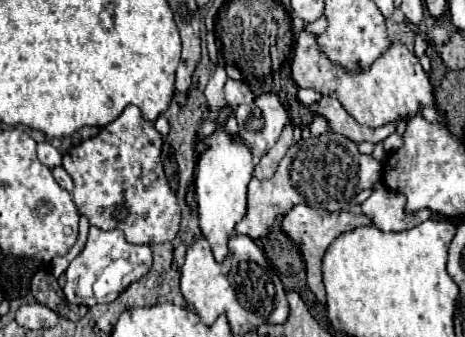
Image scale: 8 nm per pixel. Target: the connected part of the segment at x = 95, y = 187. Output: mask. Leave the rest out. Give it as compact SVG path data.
M128 105L122 115L106 125L100 135L82 141L80 145L72 147L68 153L64 153L62 167L70 173L74 181L72 199L82 215L88 217L90 225L112 231L122 229L128 243L134 245L158 245L172 241L178 233L178 225L182 219L180 203L174 191L168 185L168 179L164 175L164 163L162 163L162 135L154 129L152 121L146 121L138 107Z

